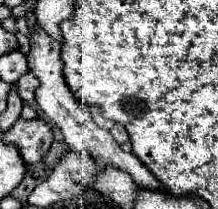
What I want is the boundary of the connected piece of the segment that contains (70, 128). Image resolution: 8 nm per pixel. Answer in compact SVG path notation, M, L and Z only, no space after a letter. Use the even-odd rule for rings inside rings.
M35 22L35 26L29 32L29 42L31 42L31 50L29 50L29 70L39 78L39 88L35 90L35 100L39 104L39 108L47 114L47 118L57 124L65 136L65 142L71 150L77 152L91 152L95 158L99 158L99 164L109 164L109 166L117 166L123 168L125 172L129 172L133 176L133 180L137 180L137 184L141 186L149 186L149 188L161 188L161 182L157 182L157 178L141 164L141 160L135 154L127 154L121 150L121 146L115 142L115 138L107 132L101 130L91 114L87 112L87 106L83 102L77 102L77 98L73 98L73 92L67 88L65 78L63 78L63 60L59 56L61 44L45 34L45 30L41 28L39 22Z

